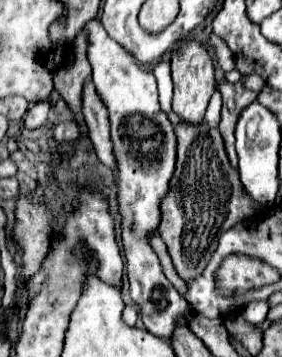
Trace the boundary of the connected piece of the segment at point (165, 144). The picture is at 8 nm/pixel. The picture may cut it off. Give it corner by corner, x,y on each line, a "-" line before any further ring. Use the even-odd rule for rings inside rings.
92,19
86,23
88,29
88,61
92,65
94,85
108,109
110,139
114,143
116,159
116,201
120,215
120,237
124,259
130,279
130,297
140,307
140,317
146,329
162,339
168,339
174,331
178,317
186,311
186,301
178,295
162,271
160,259
150,245
150,239
158,235
160,227
160,203
170,191
170,179
176,169
176,131
168,115
160,109
156,79
150,71
140,69
134,59
110,39
100,23

